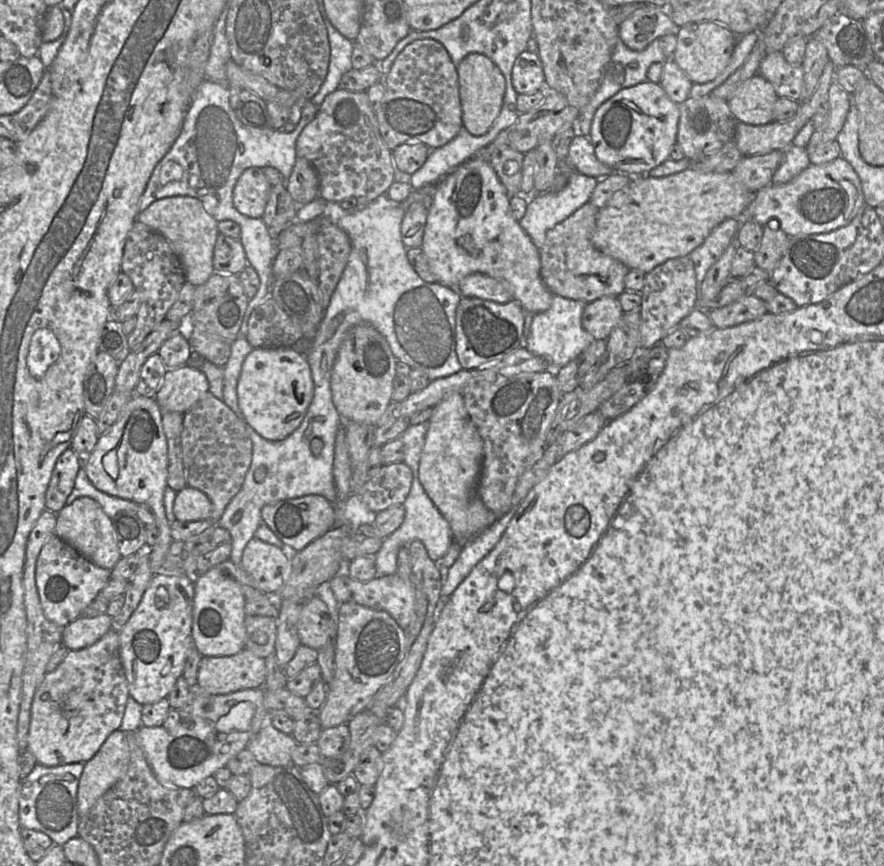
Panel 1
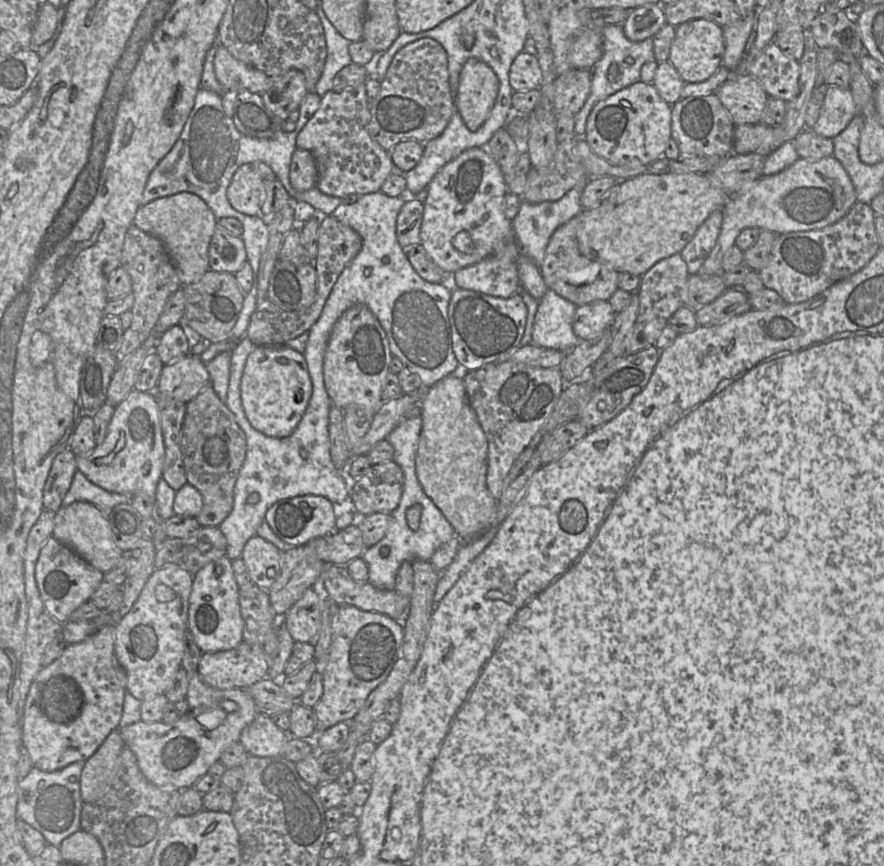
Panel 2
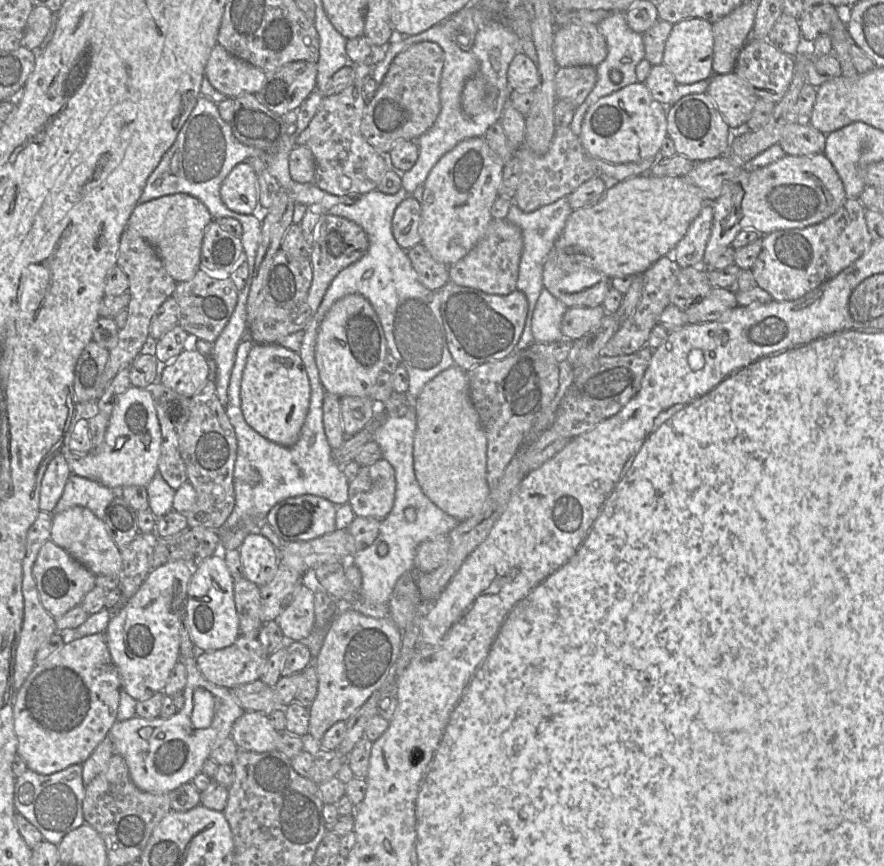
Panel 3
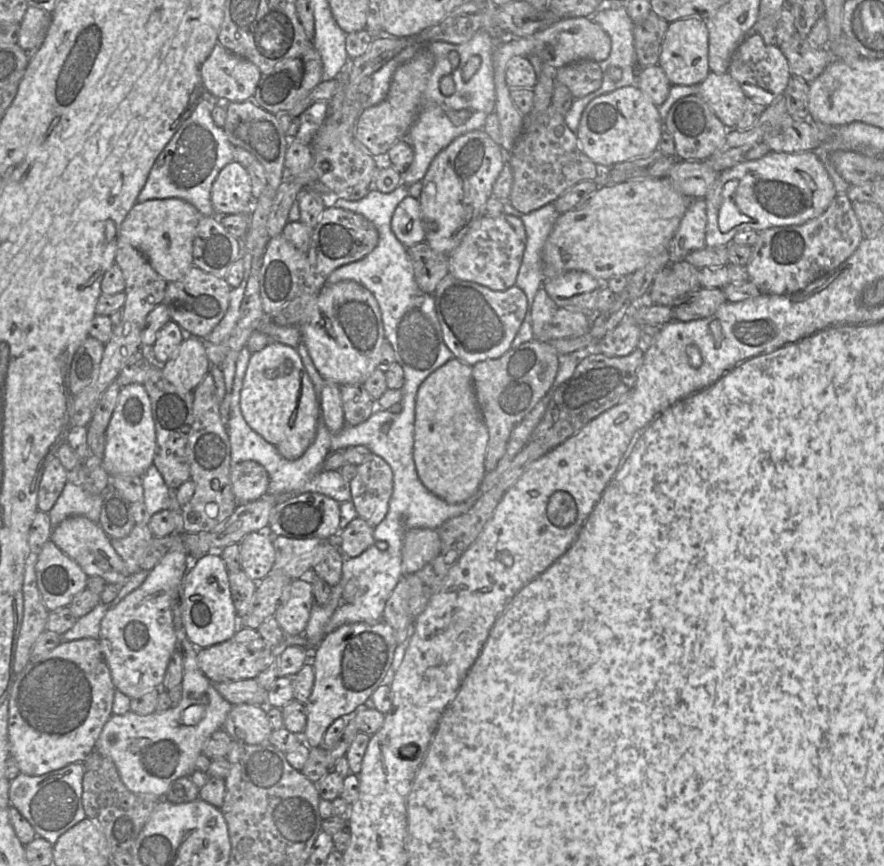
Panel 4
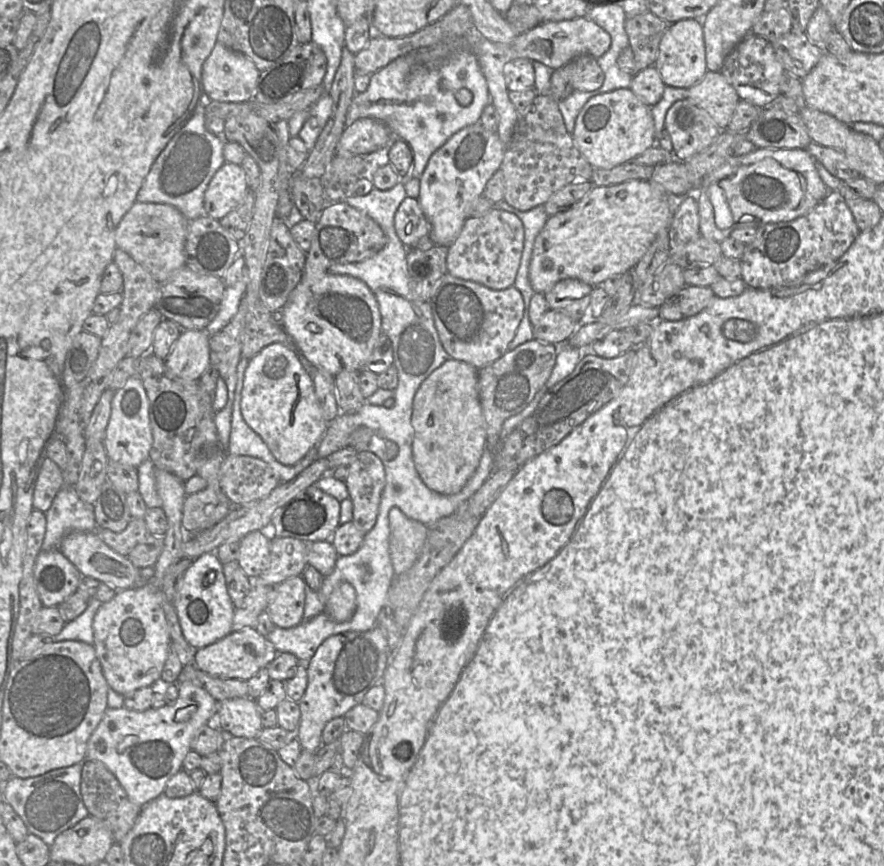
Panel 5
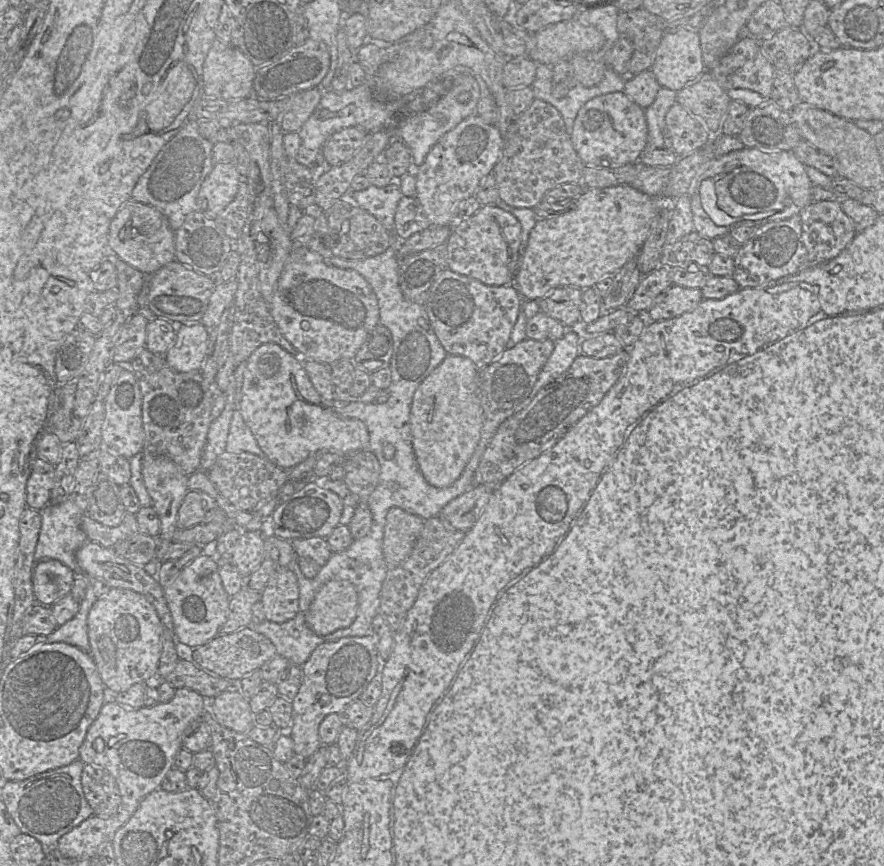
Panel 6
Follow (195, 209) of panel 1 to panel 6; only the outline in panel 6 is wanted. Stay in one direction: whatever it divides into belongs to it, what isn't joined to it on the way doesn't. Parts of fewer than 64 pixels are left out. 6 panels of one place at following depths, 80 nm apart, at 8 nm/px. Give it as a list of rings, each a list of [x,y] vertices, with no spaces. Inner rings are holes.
[[[128,200],[117,211],[110,222],[108,241],[113,255],[140,270],[152,275],[164,265],[174,261],[174,232],[168,219],[155,207]]]

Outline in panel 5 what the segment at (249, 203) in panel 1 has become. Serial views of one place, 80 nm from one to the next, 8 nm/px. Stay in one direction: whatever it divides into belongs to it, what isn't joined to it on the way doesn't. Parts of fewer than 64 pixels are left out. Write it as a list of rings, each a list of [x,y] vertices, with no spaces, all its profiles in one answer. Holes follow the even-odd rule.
[[[225,162],[204,193],[204,213],[219,221],[242,203],[248,189],[242,166]]]

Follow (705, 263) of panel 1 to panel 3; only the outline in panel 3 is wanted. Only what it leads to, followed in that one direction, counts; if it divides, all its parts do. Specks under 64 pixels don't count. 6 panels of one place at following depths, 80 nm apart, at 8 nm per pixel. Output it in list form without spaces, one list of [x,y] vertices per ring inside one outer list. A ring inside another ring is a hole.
[[[704,204],[671,256],[681,268],[701,266],[713,224],[713,205]]]

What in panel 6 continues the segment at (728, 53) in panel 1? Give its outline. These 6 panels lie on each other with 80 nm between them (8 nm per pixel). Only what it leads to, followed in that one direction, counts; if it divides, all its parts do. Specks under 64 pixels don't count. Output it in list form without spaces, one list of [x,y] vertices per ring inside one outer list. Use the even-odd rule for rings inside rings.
[[[668,30],[651,67],[661,87],[679,92],[705,71],[698,30]]]

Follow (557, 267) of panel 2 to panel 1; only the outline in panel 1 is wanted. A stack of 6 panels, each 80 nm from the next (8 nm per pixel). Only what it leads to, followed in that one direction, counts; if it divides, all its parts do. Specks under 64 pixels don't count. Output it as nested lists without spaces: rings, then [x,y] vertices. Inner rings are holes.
[[[589,201],[546,233],[540,249],[541,277],[553,294],[587,304],[602,297],[618,297],[626,290],[624,282],[630,269],[593,245],[598,212],[599,208]]]

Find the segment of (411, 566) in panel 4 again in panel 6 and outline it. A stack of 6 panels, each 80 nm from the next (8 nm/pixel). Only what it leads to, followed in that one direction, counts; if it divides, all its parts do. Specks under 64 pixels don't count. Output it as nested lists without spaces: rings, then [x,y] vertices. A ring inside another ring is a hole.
[[[391,507],[386,515],[382,541],[383,556],[388,567],[396,567],[411,553],[424,527],[424,519],[399,507]]]

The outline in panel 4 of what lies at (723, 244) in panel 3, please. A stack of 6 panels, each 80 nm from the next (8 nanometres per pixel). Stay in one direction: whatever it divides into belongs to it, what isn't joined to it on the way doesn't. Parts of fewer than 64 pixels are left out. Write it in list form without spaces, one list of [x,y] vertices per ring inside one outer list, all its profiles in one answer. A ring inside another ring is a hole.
[[[770,151],[757,160],[743,161],[718,174],[704,200],[707,225],[706,246],[726,246],[742,231],[763,231],[772,227],[802,225],[820,216],[837,196],[834,183],[819,159],[818,151],[781,153]]]

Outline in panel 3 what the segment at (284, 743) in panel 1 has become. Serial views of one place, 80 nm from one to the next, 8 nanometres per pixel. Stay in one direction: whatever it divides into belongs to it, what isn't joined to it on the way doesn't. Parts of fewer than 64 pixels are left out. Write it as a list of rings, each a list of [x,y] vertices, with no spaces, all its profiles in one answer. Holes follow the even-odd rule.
[[[245,711],[231,731],[231,738],[239,749],[256,753],[278,750],[281,735],[268,714],[255,711]]]

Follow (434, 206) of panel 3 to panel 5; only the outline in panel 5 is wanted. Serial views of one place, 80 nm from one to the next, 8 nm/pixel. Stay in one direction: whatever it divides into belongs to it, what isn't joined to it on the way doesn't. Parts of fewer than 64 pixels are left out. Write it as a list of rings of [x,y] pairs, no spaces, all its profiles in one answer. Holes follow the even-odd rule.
[[[480,122],[464,127],[447,142],[437,149],[428,160],[420,180],[420,194],[418,197],[421,209],[431,224],[429,239],[434,245],[449,247],[459,236],[467,218],[471,215],[471,208],[484,191],[486,183],[500,168],[504,159],[505,146],[497,133],[486,130]]]

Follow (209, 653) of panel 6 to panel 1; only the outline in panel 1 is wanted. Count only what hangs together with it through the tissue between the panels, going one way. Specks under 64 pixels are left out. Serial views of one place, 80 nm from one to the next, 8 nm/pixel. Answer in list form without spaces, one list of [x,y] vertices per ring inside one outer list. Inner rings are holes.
[[[247,648],[232,656],[203,656],[198,685],[212,695],[262,688],[267,678],[264,658]]]

